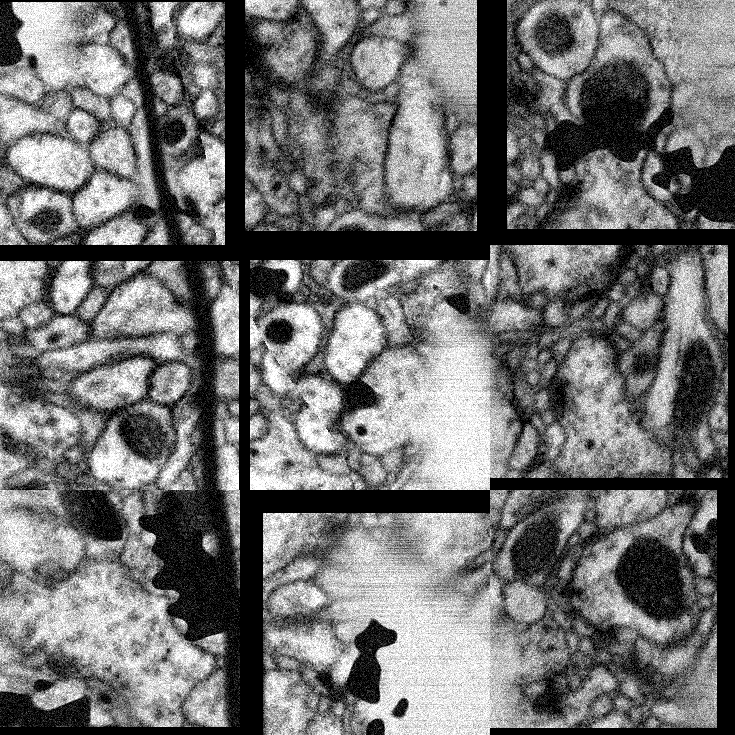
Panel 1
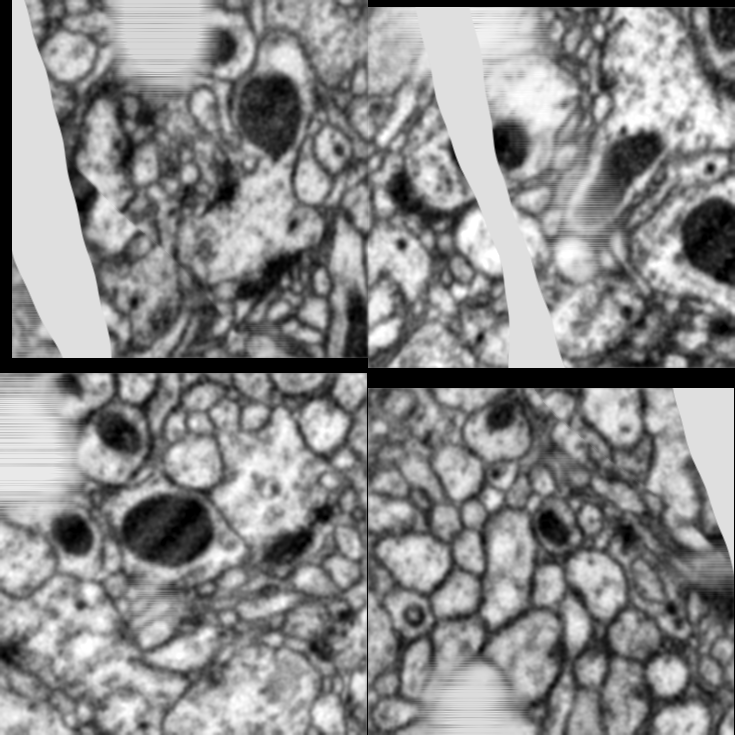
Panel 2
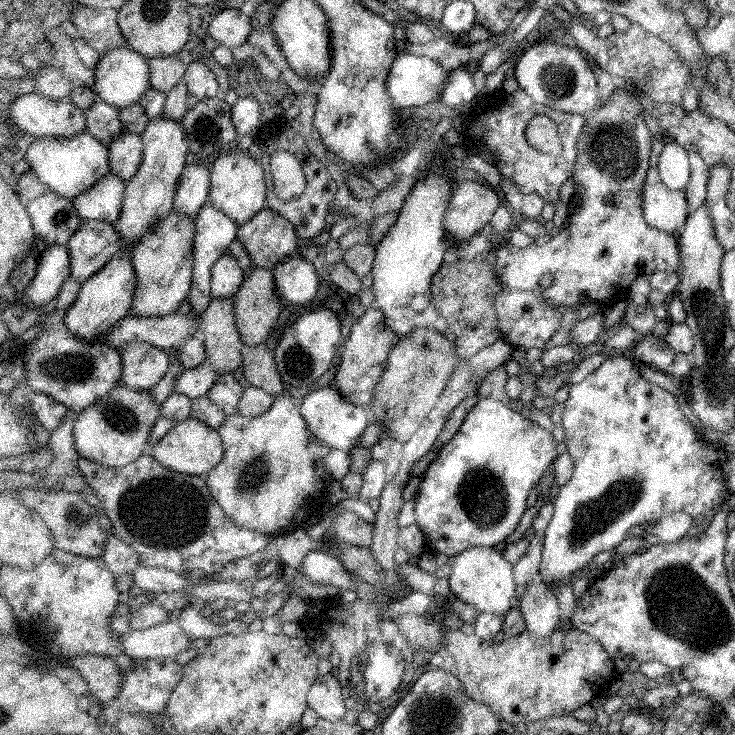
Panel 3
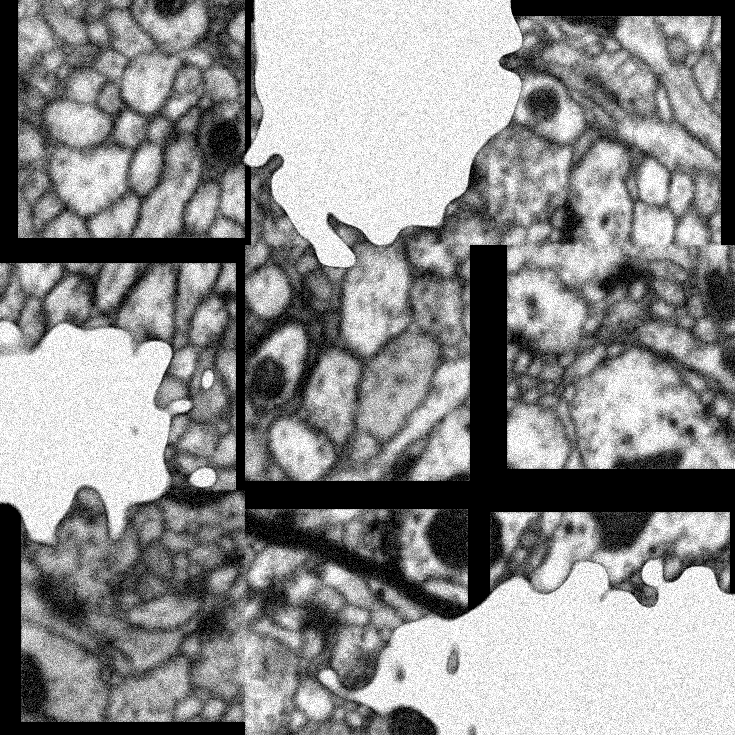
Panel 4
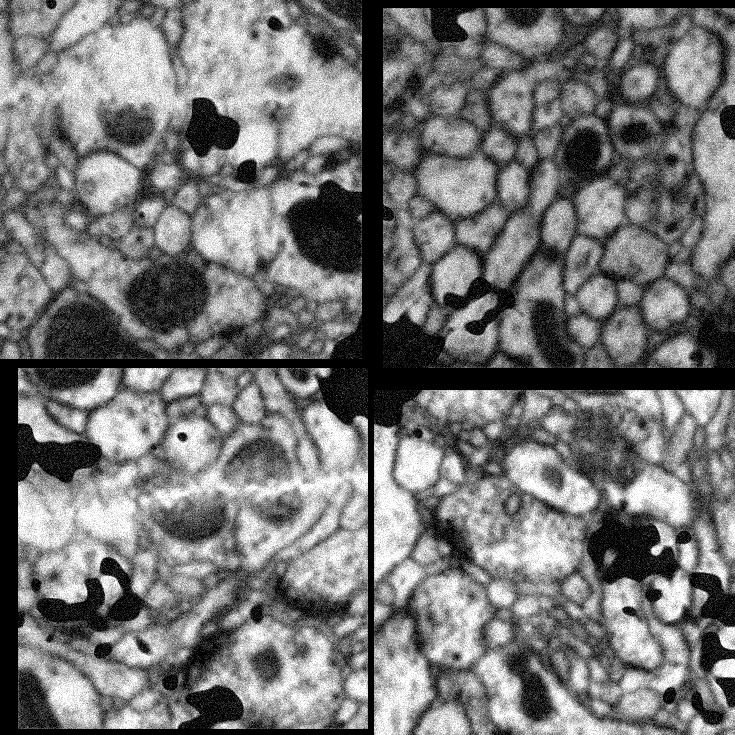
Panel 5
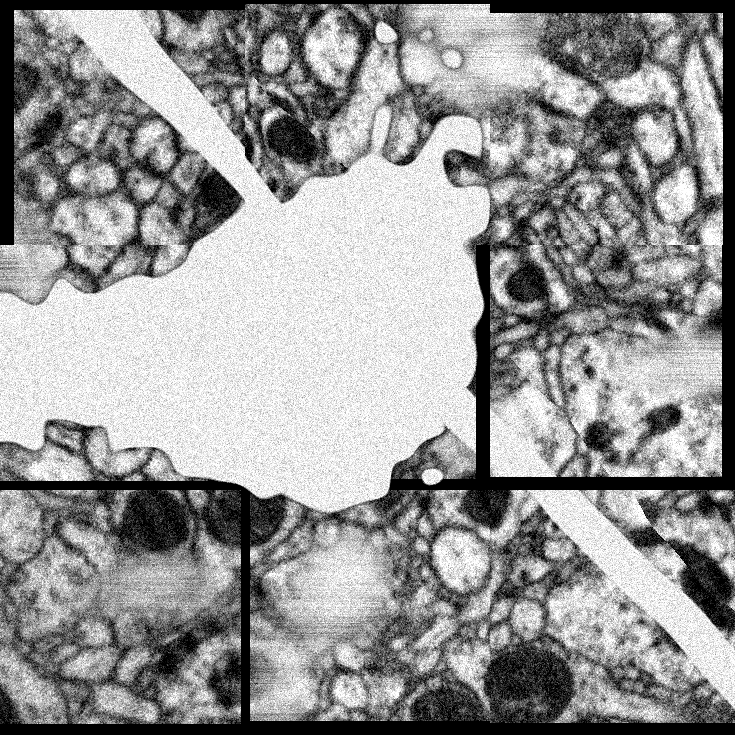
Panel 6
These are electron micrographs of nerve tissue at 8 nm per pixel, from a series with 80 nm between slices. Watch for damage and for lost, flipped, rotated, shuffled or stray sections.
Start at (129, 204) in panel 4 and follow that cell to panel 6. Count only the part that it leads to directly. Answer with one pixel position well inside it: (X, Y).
(96, 254)

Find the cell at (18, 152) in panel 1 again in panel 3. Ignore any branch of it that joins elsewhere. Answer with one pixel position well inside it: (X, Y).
(70, 166)

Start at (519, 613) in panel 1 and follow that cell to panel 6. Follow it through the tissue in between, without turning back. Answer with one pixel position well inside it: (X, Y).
(528, 619)

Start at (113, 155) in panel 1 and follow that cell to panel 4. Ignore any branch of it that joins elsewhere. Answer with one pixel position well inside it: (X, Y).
(148, 164)

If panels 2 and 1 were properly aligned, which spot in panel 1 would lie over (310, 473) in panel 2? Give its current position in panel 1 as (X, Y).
(313, 483)

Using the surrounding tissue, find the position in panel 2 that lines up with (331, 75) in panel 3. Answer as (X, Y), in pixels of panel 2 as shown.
(649, 461)

